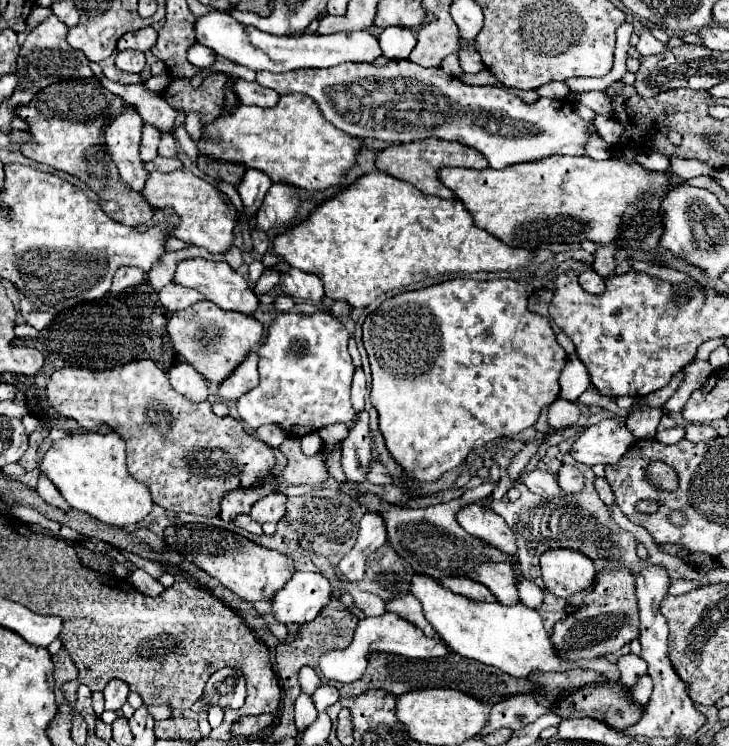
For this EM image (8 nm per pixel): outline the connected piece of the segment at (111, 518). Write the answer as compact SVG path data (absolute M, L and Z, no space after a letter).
M81 432L53 442L41 460L39 470L51 478L51 482L73 510L99 518L109 526L125 528L129 524L143 522L151 514L151 492L143 482L135 480L127 472L125 442L115 432Z

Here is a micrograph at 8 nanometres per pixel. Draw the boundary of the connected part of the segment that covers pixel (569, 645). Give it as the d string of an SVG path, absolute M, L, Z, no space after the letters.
M625 564L615 568L605 568L599 572L591 590L585 590L583 606L567 614L567 618L555 622L551 644L559 658L565 662L607 658L619 652L623 644L639 638L639 608L635 596L635 576Z

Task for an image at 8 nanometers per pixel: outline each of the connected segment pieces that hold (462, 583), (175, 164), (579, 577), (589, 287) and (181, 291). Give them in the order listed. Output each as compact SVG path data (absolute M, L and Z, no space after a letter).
M447 576L447 578L441 578L443 586L447 586L449 590L457 592L457 594L463 594L471 600L479 600L479 602L495 602L495 596L489 594L487 586L471 580L471 578L457 578L457 576Z
M159 156L159 158L155 158L153 162L147 162L145 168L147 168L149 172L153 172L153 170L157 170L157 172L171 172L171 170L183 168L183 162L177 160L177 158L161 158L161 156Z
M545 550L541 554L541 578L547 590L555 592L559 598L567 598L593 584L595 564L579 550Z
M585 270L579 274L579 284L589 292L589 294L601 294L605 290L605 280L595 274L595 270Z
M169 282L169 284L163 286L157 294L159 294L161 304L163 304L169 312L183 310L183 308L187 308L187 306L203 300L203 296L201 296L197 290L183 288L183 286L179 286L177 282Z

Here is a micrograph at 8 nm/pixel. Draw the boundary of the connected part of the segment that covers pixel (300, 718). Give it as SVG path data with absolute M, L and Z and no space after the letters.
M299 694L295 702L295 724L299 730L305 730L309 724L313 724L317 718L317 708L311 696Z

